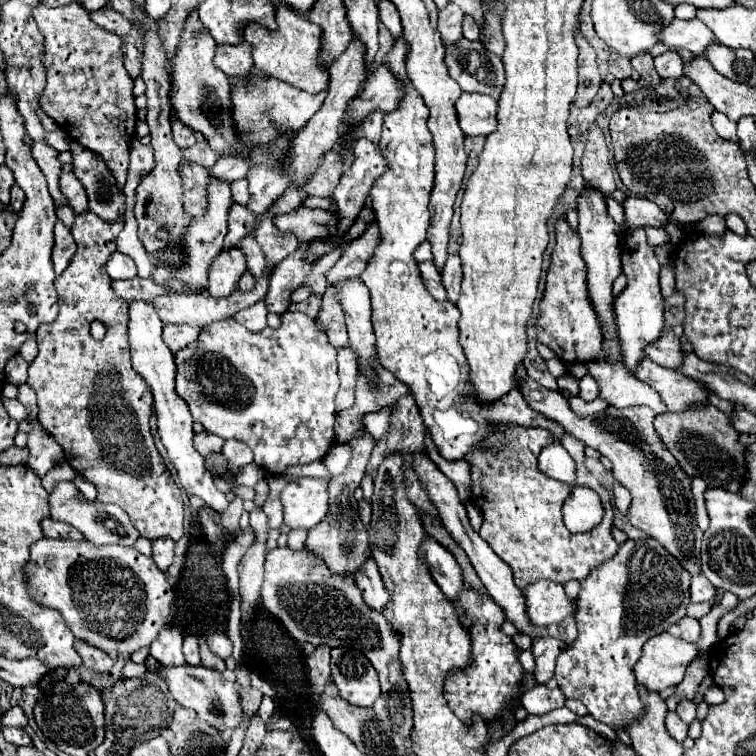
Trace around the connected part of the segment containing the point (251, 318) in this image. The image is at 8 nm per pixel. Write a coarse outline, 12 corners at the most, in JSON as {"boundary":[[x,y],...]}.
{"boundary":[[266,304],[240,310],[234,318],[248,330],[266,328]]}

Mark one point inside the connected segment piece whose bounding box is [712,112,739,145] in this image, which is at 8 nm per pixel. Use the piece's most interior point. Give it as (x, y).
(726, 128)

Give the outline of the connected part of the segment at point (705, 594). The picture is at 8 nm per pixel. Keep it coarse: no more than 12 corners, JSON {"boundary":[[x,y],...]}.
{"boundary":[[702,574],[692,578],[692,602],[714,598],[716,588]]}

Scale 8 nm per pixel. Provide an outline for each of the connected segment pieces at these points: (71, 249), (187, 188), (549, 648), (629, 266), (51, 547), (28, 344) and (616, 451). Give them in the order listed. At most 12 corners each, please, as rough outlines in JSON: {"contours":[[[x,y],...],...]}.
{"contours":[[[60,220],[56,222],[52,252],[56,274],[58,264],[70,264],[76,252],[72,232]],[[182,160],[184,208],[190,216],[206,210],[210,172]],[[552,636],[534,640],[534,676],[546,684],[554,676],[558,654],[566,642]],[[644,230],[622,250],[614,312],[622,362],[636,372],[662,336],[660,262]],[[42,538],[30,598],[130,658],[174,602],[130,546]],[[28,338],[20,348],[20,356],[32,362],[38,354],[36,338]],[[514,380],[532,410],[612,460],[632,526],[698,564],[690,478],[646,406],[574,416]]]}

